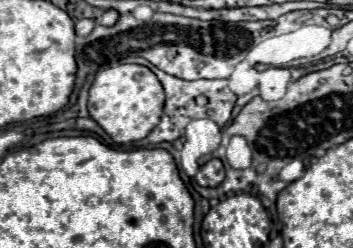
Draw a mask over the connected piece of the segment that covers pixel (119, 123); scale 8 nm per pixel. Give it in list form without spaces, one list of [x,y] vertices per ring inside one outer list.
[[[120,64],[96,74],[90,86],[88,112],[116,144],[130,144],[146,138],[158,126],[164,110],[164,88],[156,74],[140,64]]]

